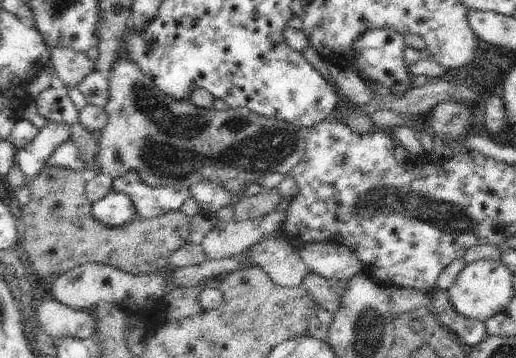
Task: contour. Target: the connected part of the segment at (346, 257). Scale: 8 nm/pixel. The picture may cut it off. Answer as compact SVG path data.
M321 241L297 246L301 260L308 270L320 274L326 279L335 277L338 280L350 281L355 275L365 271L365 265L360 261L357 253L347 245L340 242Z

